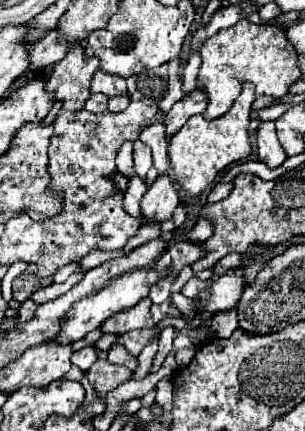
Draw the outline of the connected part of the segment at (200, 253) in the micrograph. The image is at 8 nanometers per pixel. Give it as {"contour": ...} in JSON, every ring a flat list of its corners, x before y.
{"contour":[[178,241,170,245,170,255,172,255,172,265,170,271,174,277,178,277,178,273,182,271,184,265,194,265,198,259,202,259,206,255,206,249,198,243,190,243,190,241]]}

